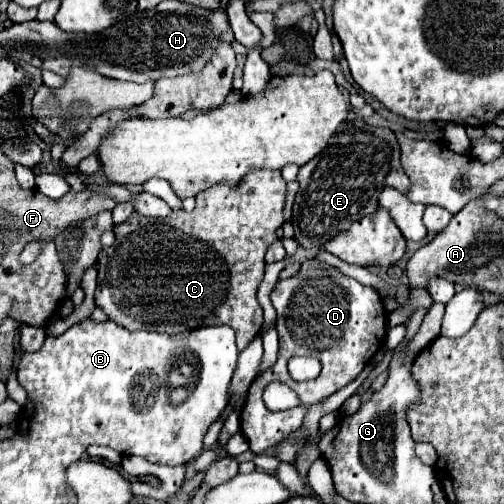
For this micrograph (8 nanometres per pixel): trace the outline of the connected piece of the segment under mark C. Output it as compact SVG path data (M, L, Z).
M254 169L250 171L244 181L230 189L226 185L216 185L216 187L210 187L202 193L196 195L196 209L192 213L188 211L172 211L172 215L164 217L164 219L148 219L148 217L142 217L138 213L132 213L128 217L128 221L120 223L118 227L114 227L114 233L116 233L116 243L112 247L104 247L98 255L98 263L96 263L96 269L98 269L98 287L96 287L96 305L100 309L104 309L104 313L120 323L124 329L128 331L158 331L158 333L168 333L168 335L176 335L176 333L184 333L184 331L192 331L196 327L204 327L204 325L230 325L234 331L236 331L236 345L238 345L238 351L244 351L246 345L260 333L262 329L262 323L264 323L264 317L262 317L262 307L256 299L256 291L258 291L258 285L264 277L264 253L268 249L268 245L272 245L278 237L276 237L276 229L282 227L282 209L284 209L284 199L286 199L286 181L282 179L280 171L270 171L270 169Z

